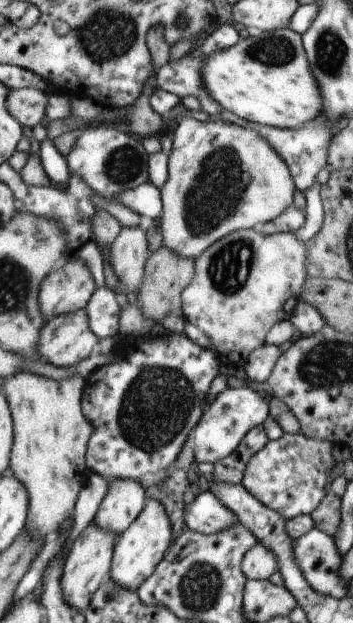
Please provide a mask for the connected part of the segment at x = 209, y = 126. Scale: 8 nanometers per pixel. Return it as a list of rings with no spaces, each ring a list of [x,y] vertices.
[[[181,113],[181,121],[173,131],[173,147],[167,159],[167,181],[161,187],[161,247],[167,247],[181,259],[195,261],[215,241],[235,231],[249,231],[257,225],[265,225],[281,215],[293,203],[295,183],[289,175],[289,167],[269,147],[257,131],[241,129],[231,123],[195,121]]]

